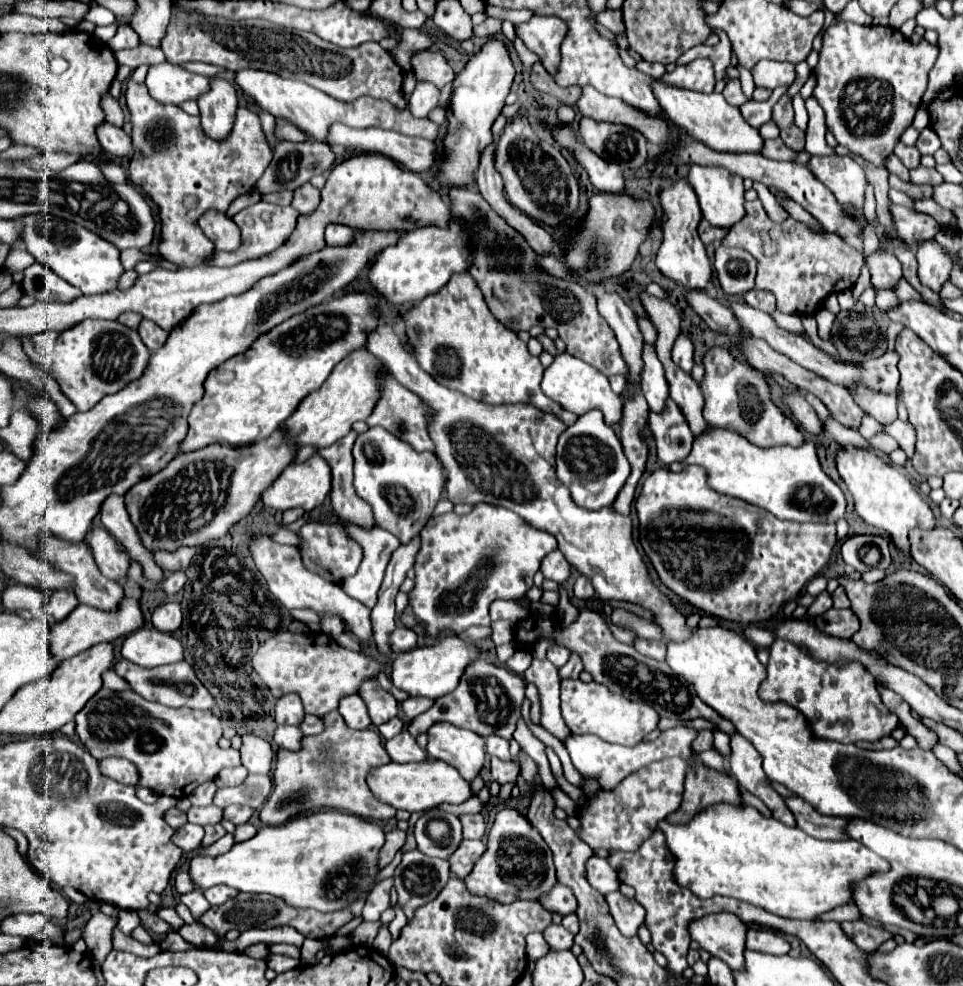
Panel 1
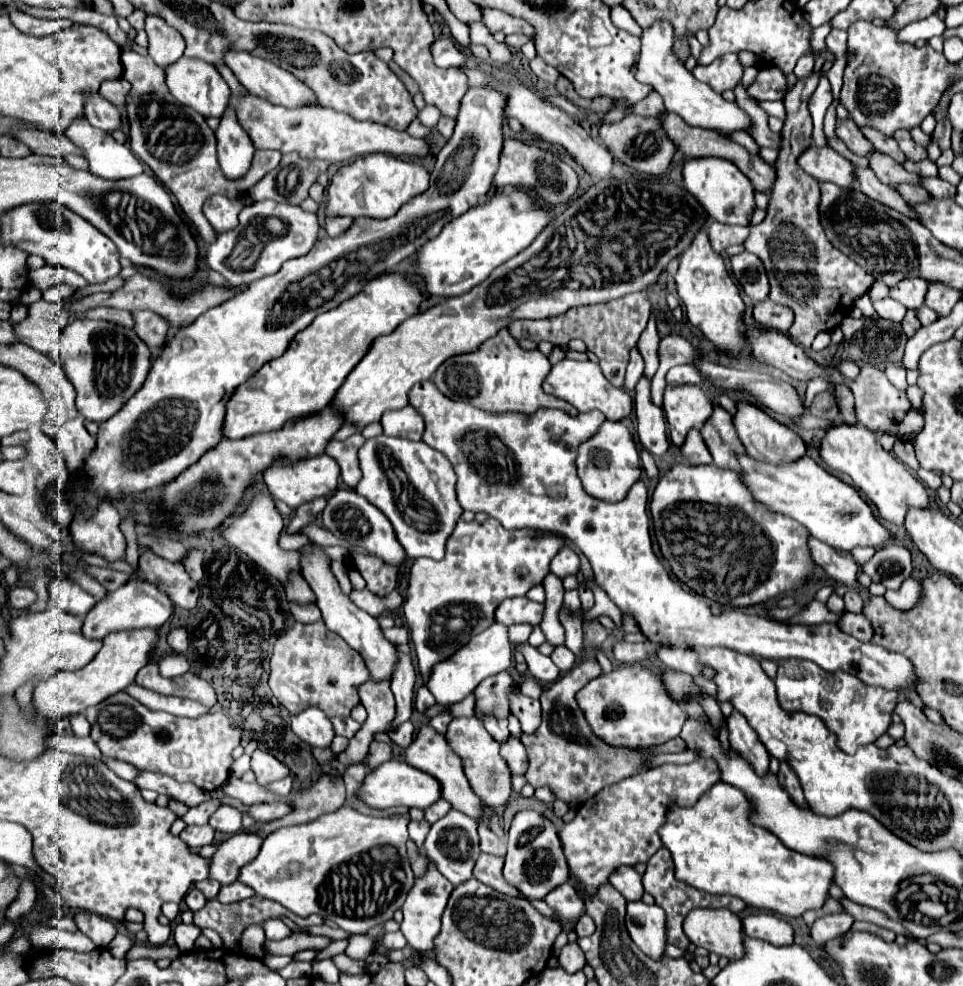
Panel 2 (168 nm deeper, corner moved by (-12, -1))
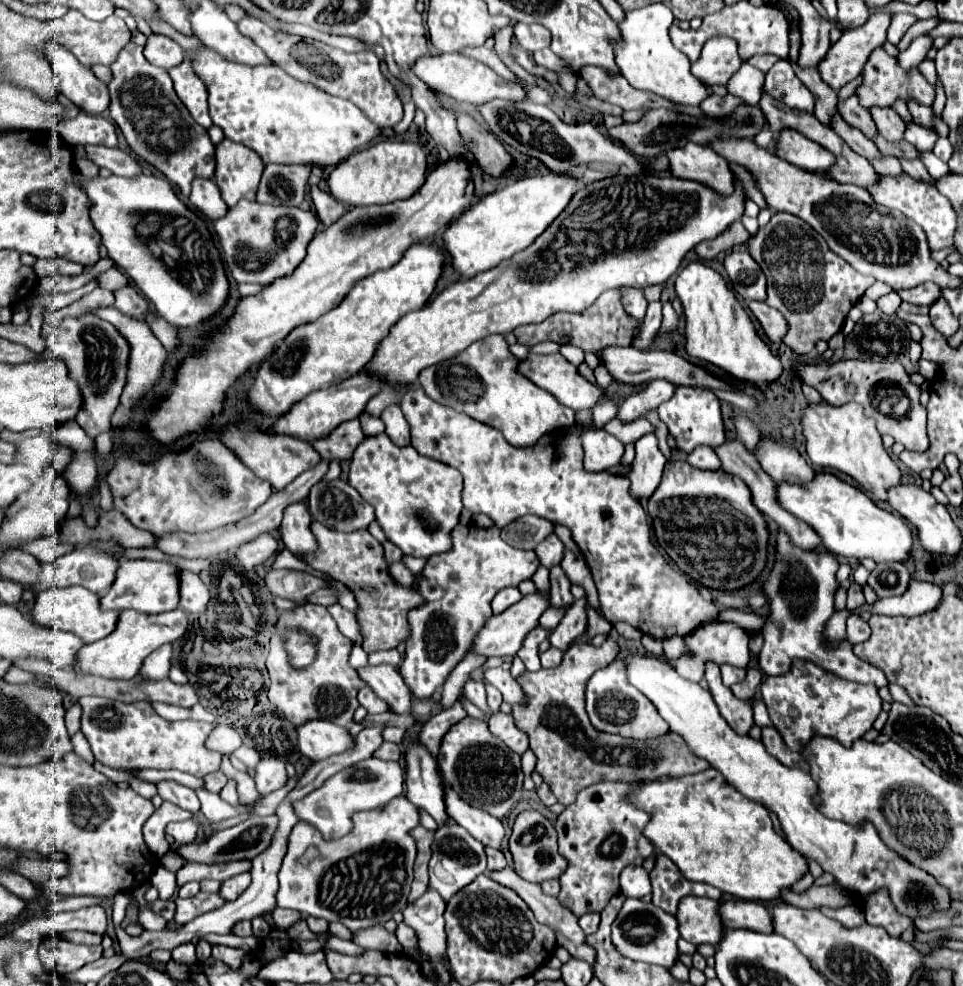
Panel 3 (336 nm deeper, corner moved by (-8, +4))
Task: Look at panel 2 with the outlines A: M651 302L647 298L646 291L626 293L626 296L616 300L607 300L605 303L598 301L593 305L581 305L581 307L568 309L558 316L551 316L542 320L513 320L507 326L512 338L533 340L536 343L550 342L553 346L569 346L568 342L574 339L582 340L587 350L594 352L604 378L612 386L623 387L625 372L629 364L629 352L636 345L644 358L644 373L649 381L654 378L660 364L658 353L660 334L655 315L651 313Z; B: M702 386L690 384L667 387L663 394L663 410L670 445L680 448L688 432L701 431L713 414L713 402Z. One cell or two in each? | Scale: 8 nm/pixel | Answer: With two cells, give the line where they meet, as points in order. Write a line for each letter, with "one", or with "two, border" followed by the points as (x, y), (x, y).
A: two, border (651, 313), (635, 342), (636, 344)
B: one

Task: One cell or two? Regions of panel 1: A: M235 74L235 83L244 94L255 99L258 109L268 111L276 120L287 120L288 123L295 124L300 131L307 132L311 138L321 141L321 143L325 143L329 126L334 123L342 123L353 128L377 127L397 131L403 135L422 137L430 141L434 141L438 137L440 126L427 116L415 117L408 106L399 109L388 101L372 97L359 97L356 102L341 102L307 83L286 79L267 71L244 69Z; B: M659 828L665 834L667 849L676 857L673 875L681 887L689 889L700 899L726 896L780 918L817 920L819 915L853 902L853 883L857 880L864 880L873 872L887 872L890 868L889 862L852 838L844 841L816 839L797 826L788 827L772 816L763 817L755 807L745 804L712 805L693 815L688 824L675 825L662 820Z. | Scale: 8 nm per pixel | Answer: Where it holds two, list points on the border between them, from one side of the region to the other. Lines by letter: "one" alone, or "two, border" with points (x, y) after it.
A: one
B: one

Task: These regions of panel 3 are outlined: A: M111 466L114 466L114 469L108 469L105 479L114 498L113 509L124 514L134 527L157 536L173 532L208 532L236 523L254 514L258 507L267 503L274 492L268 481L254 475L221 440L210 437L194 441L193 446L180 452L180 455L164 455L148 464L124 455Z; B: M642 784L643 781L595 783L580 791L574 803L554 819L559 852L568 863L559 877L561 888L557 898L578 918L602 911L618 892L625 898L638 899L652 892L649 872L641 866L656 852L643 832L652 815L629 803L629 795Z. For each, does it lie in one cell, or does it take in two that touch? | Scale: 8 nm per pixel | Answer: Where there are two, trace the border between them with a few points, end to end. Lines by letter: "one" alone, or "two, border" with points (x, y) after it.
A: one
B: two, border (640, 866), (629, 864), (619, 874), (618, 884), (620, 891)

